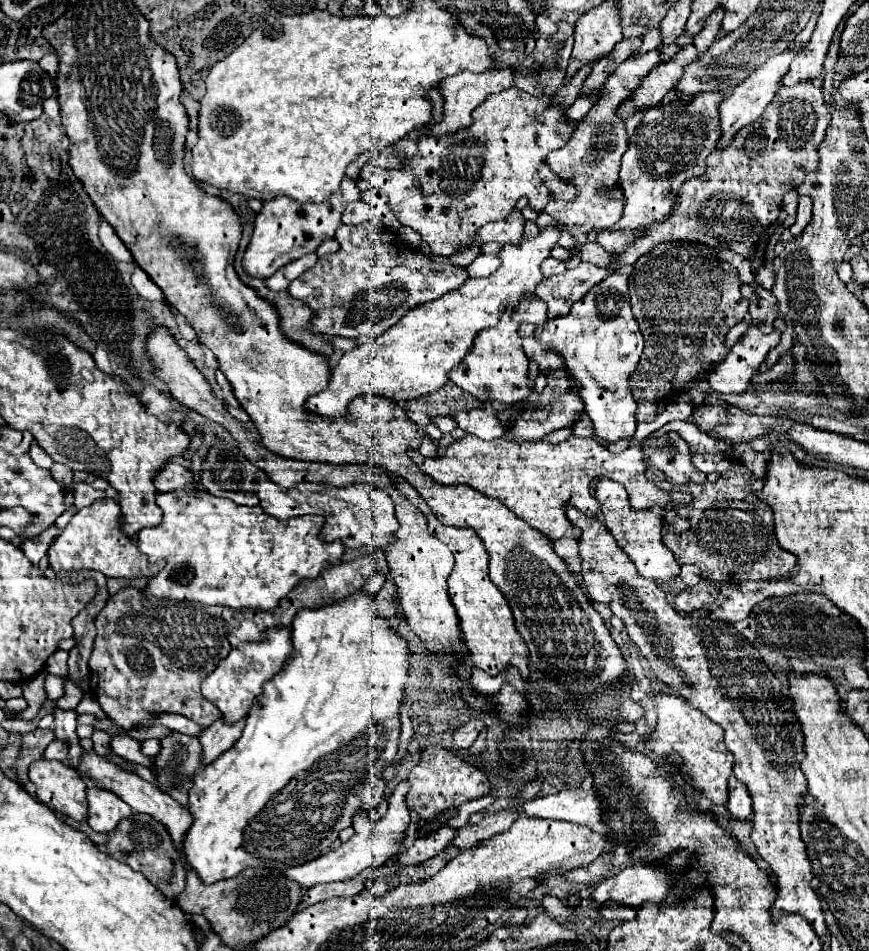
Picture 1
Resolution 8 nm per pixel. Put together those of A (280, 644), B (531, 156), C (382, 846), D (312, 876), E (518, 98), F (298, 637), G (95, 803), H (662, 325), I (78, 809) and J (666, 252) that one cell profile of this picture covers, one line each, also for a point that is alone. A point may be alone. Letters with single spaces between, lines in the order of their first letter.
A
B E
C D
F
G
H J
I

